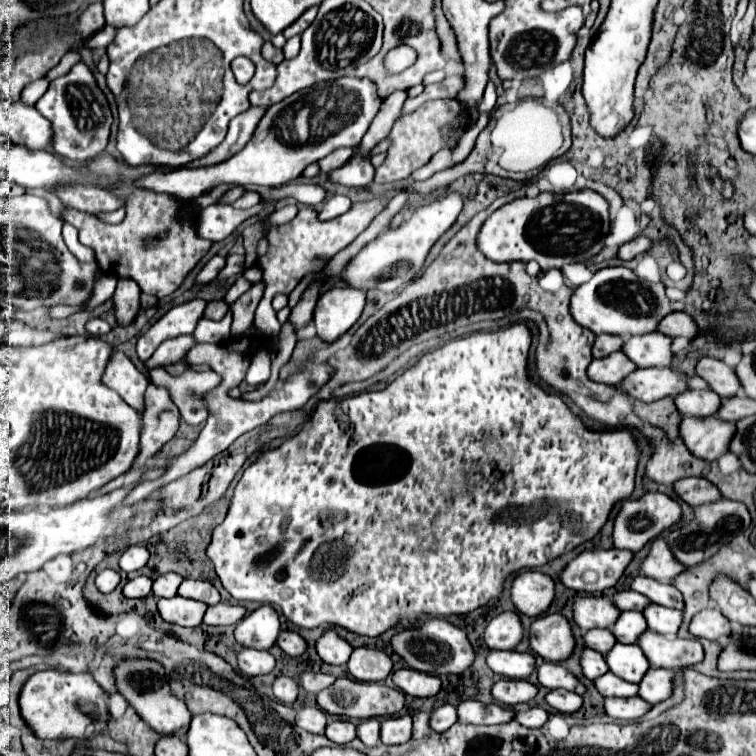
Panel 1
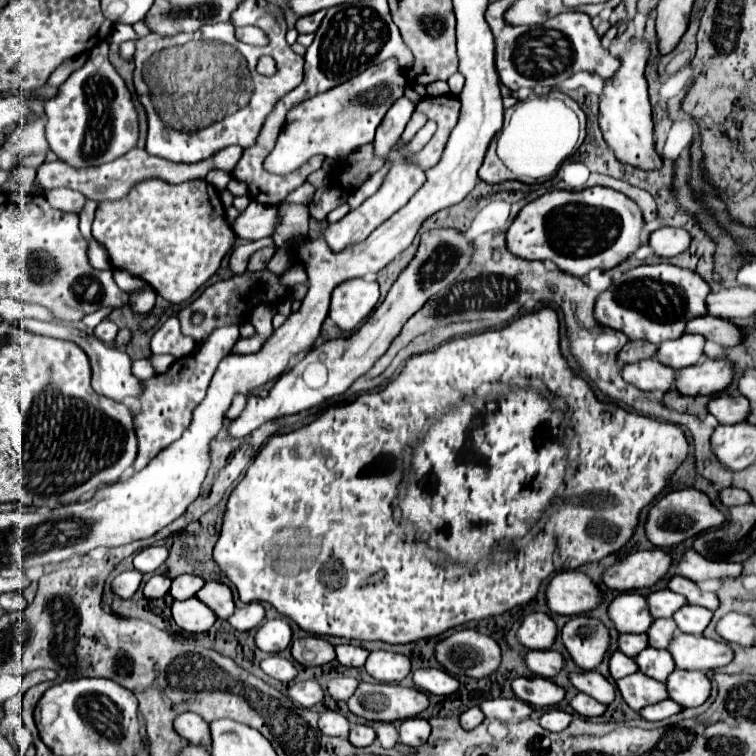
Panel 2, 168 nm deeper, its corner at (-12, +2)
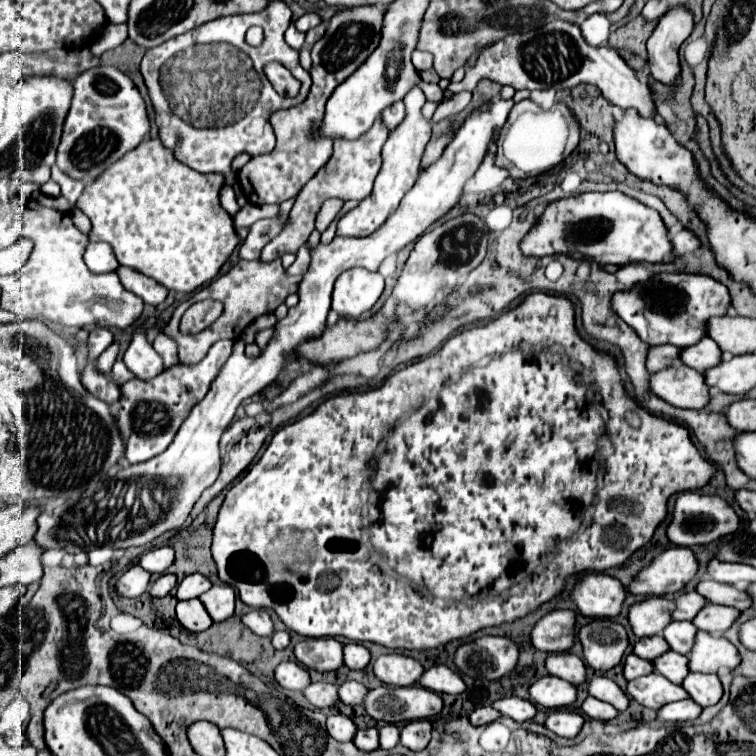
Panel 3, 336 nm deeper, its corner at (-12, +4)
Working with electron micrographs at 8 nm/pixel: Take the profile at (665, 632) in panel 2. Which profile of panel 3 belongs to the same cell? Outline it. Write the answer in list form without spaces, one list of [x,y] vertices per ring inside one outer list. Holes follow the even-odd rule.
[[[672,622],[666,626],[662,636],[668,640],[668,644],[674,652],[688,656],[688,652],[692,650],[696,632],[698,632],[698,628],[692,622]]]

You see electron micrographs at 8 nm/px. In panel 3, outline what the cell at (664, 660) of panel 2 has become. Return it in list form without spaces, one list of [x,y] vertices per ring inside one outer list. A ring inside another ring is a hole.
[[[666,652],[660,658],[654,660],[656,672],[660,672],[662,676],[666,676],[670,682],[674,684],[682,684],[684,676],[688,676],[688,658],[678,654],[678,652]]]

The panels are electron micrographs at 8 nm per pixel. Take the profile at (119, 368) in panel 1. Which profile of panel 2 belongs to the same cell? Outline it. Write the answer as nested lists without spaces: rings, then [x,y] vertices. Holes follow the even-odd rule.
[[[28,318],[28,320],[20,320],[18,326],[22,326],[24,330],[28,330],[28,332],[32,332],[32,334],[50,336],[50,338],[60,338],[60,340],[70,340],[70,342],[78,344],[78,346],[88,354],[88,358],[90,358],[90,366],[92,366],[92,388],[94,388],[98,394],[108,396],[108,398],[112,398],[112,400],[116,400],[116,402],[122,402],[122,400],[128,398],[128,396],[138,398],[138,396],[142,394],[144,382],[132,374],[132,358],[130,358],[124,350],[120,350],[120,348],[116,348],[116,346],[106,346],[106,344],[100,342],[98,338],[94,338],[94,336],[86,334],[84,330],[74,328],[74,326],[70,326],[70,324],[52,324],[52,322],[40,322],[40,320]]]

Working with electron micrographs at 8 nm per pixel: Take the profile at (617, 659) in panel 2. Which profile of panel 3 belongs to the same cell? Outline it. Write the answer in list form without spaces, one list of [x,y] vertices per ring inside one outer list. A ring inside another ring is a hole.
[[[630,654],[626,658],[626,666],[624,666],[624,678],[626,680],[632,680],[632,678],[638,678],[638,676],[644,676],[644,674],[652,674],[652,672],[654,672],[652,662],[642,660],[636,654]]]

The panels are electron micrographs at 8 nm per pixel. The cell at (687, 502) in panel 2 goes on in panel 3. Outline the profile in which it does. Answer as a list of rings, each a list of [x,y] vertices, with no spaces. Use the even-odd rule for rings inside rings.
[[[682,492],[676,500],[674,518],[668,526],[668,538],[678,546],[704,546],[720,540],[722,536],[734,534],[740,528],[740,518],[734,508],[720,496],[704,496],[698,492]]]

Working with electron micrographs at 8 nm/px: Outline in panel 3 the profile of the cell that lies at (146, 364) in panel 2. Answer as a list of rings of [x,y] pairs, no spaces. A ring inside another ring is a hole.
[[[118,358],[118,360],[114,362],[114,368],[112,368],[112,380],[114,380],[118,386],[122,386],[122,384],[128,382],[130,378],[134,378],[134,374],[124,366],[122,358]]]

